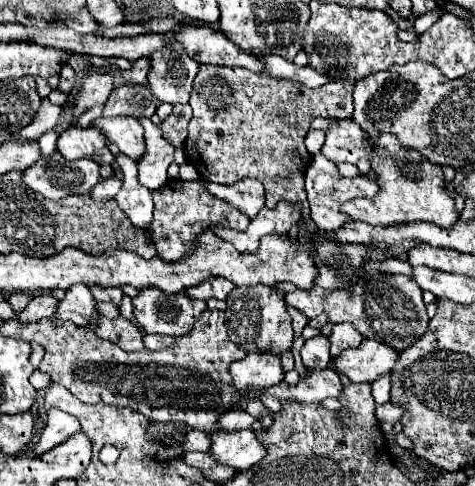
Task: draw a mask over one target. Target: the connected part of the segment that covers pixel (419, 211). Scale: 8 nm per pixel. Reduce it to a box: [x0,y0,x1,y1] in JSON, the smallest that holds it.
[341,135,457,229]

